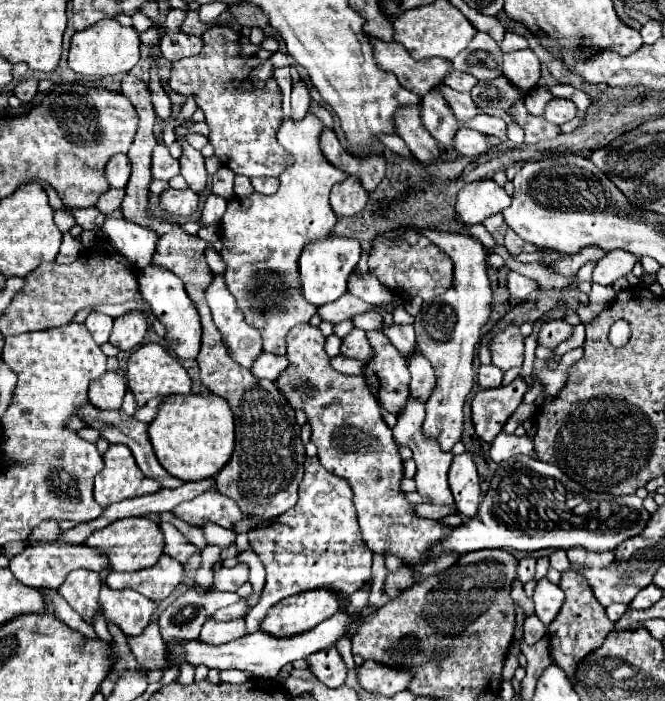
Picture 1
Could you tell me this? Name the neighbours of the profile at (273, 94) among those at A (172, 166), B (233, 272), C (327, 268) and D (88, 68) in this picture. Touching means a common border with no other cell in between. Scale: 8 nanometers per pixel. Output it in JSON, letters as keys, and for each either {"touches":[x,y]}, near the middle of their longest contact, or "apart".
{"A":"apart","B":{"touches":[282,149]},"C":"apart","D":"apart"}

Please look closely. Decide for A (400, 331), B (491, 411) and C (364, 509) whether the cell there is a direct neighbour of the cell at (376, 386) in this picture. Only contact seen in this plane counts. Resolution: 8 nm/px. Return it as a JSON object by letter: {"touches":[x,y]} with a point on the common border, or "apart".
{"A":{"touches":[393,344]},"B":"apart","C":{"touches":[370,389]}}

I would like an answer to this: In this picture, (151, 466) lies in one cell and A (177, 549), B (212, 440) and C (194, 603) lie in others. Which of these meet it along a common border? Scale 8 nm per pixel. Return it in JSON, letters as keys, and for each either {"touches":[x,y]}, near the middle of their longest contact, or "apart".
{"A":"apart","B":{"touches":[157,458]},"C":"apart"}

